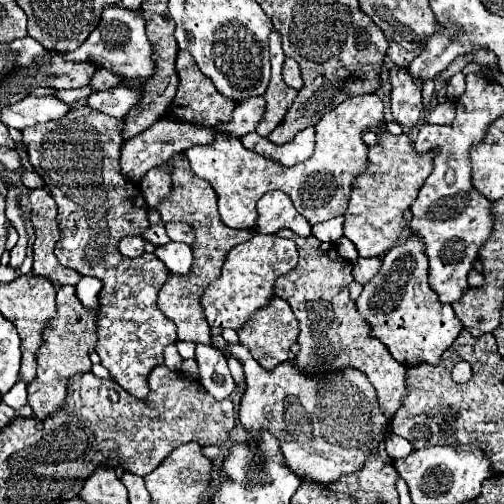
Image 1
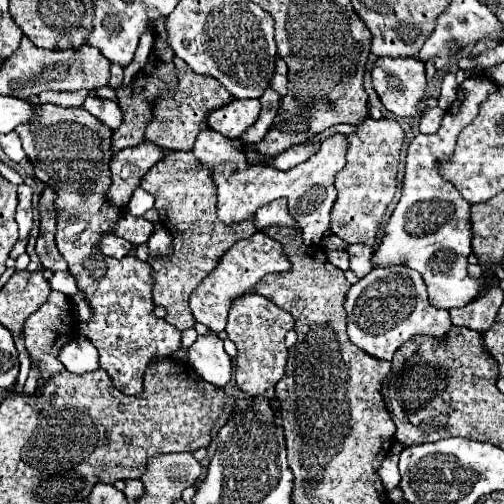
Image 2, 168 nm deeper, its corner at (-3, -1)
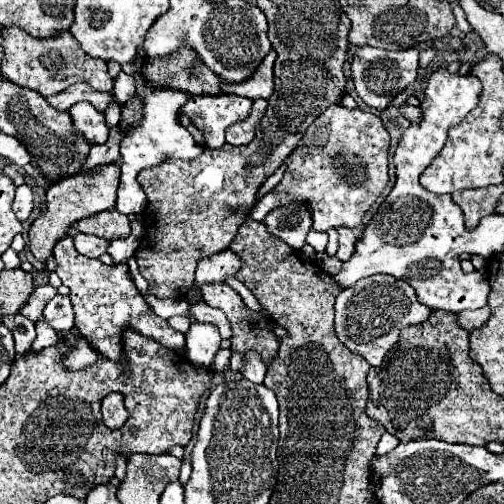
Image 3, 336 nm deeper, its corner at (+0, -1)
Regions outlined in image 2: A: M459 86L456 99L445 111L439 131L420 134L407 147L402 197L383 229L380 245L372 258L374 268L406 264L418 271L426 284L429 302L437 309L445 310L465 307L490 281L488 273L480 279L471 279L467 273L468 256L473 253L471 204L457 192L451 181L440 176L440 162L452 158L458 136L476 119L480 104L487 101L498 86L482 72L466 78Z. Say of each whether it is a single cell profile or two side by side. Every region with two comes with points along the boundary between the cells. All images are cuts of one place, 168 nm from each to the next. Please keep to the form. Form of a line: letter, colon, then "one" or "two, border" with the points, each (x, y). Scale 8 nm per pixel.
A: one

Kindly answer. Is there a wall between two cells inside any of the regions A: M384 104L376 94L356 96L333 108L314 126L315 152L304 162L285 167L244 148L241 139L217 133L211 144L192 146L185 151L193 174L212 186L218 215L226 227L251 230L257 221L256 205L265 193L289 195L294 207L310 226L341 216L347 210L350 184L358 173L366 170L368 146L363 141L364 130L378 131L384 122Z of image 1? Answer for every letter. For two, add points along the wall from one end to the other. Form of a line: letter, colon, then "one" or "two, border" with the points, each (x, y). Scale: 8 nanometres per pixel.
A: one

